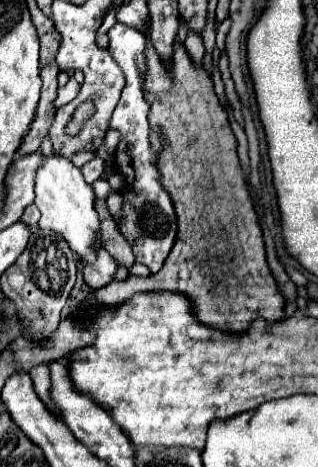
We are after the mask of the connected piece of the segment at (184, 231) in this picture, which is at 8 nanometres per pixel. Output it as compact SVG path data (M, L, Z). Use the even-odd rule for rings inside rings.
M147 37L147 81L145 81L145 97L151 103L151 113L149 113L149 123L153 129L161 129L165 137L165 145L161 147L161 141L157 135L151 135L151 145L153 149L161 149L159 155L159 171L165 189L171 193L173 203L175 203L175 213L177 213L177 223L179 223L179 233L177 241L161 267L157 275L151 277L139 277L139 275L129 275L123 281L111 281L109 285L93 291L89 297L89 303L93 305L95 301L105 305L105 307L115 307L121 305L125 299L131 299L137 293L143 291L177 291L185 293L195 307L195 315L201 323L219 327L223 331L231 333L241 333L249 327L249 323L255 317L263 317L267 321L281 321L283 315L283 305L285 299L277 289L277 283L267 267L265 259L265 245L263 245L263 233L257 223L257 213L253 209L253 199L249 195L247 183L243 179L243 171L239 165L237 157L237 139L231 131L229 117L223 111L215 91L213 83L207 75L205 69L195 69L185 47L175 43L175 53L173 53L173 71L169 71L153 45L149 43Z

